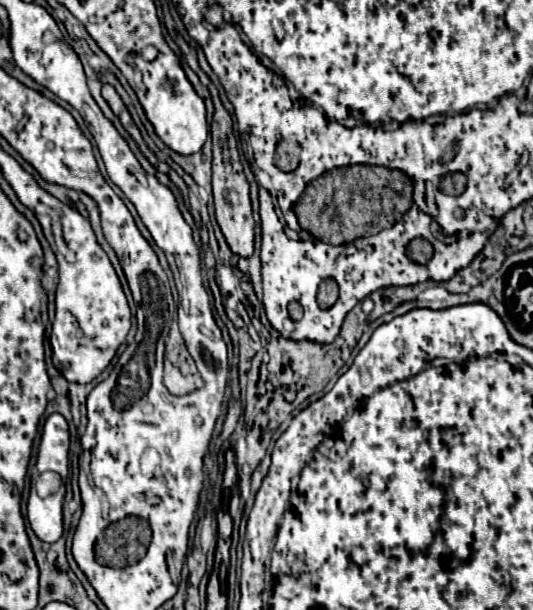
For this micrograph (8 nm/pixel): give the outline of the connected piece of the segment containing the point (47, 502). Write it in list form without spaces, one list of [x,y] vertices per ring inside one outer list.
[[[34,489],[30,493],[28,521],[30,521],[30,527],[34,529],[34,533],[46,543],[54,543],[62,537],[62,531],[64,531],[64,527],[62,527],[64,525],[62,523],[64,493],[66,493],[66,489],[60,489],[58,493],[54,493],[46,499],[38,497]]]

